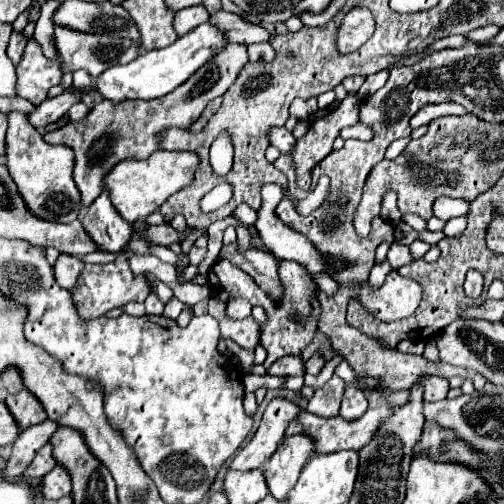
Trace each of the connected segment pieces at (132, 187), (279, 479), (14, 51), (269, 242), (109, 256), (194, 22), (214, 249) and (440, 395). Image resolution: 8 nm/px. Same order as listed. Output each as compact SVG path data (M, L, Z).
M157 150L145 160L123 160L121 164L117 164L109 172L109 176L105 176L105 188L109 188L111 202L119 210L119 214L127 222L137 222L157 212L169 196L187 188L195 178L197 166L199 166L197 152Z
M295 434L285 438L275 454L263 464L269 492L281 500L289 494L293 484L299 480L301 468L315 454L313 438L307 434Z
M13 32L11 34L11 40L9 40L9 48L7 48L7 56L11 58L11 62L15 64L15 66L19 66L19 62L21 62L21 58L23 58L23 50L25 50L25 46L31 42L33 38L29 38L29 36L25 36L23 32Z
M263 184L261 188L261 208L259 208L259 218L255 222L257 232L263 240L263 244L277 256L277 258L285 258L285 260L295 260L299 264L303 264L309 272L317 274L317 272L325 272L325 268L343 268L341 260L325 260L321 258L321 254L313 248L313 244L309 244L309 240L305 236L301 236L299 232L295 232L293 228L289 228L287 224L283 224L283 220L277 218L275 208L283 198L283 190L279 184Z
M121 250L119 253L108 253L108 252L94 252L84 256L77 256L79 260L83 260L83 262L90 264L108 264L113 262L118 256L121 254L127 254L127 250Z
M199 4L199 6L183 8L181 12L177 12L175 20L173 20L173 28L181 36L181 34L189 32L191 28L195 28L201 22L207 22L207 20L209 20L209 12L207 12L207 8L203 4Z
M227 216L227 218L223 218L223 220L217 220L217 222L207 230L207 232L209 232L209 244L207 244L207 254L205 254L205 258L203 258L201 264L197 266L199 276L207 276L209 268L215 264L217 254L219 254L221 244L223 244L223 230L225 230L227 226L239 226L239 222L237 222L235 218L231 218L231 216Z
M419 376L419 382L423 386L423 398L425 400L443 400L447 396L449 382L439 376Z

